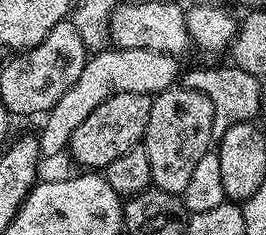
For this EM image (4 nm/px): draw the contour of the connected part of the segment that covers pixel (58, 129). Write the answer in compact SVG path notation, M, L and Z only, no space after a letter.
M107 47L100 52L93 52L88 62L82 67L82 75L78 75L78 83L54 103L54 107L43 118L44 130L39 130L41 158L56 157L68 148L72 133L82 125L86 115L94 111L113 93L147 93L155 95L163 89L173 88L178 81L175 56L167 53L155 53L145 49L117 49Z

